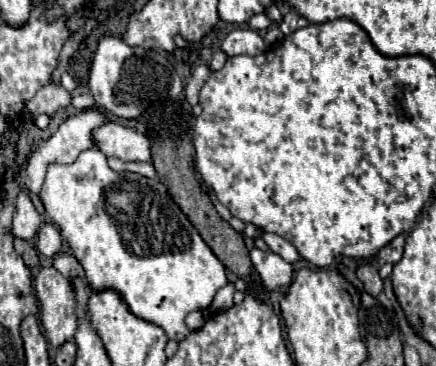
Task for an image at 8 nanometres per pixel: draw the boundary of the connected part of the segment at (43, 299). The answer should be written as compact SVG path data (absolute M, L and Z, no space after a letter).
M52 266L40 268L34 278L34 290L42 306L42 326L54 348L70 340L76 332L74 292L70 282Z

